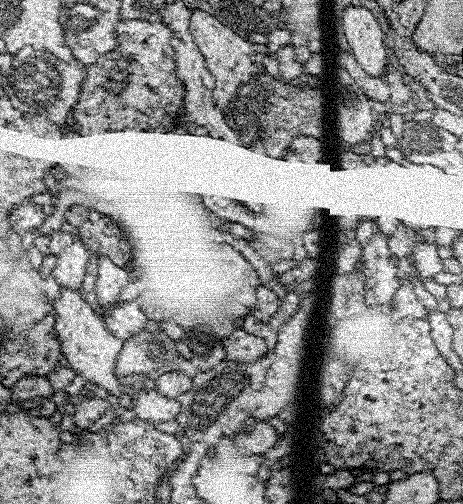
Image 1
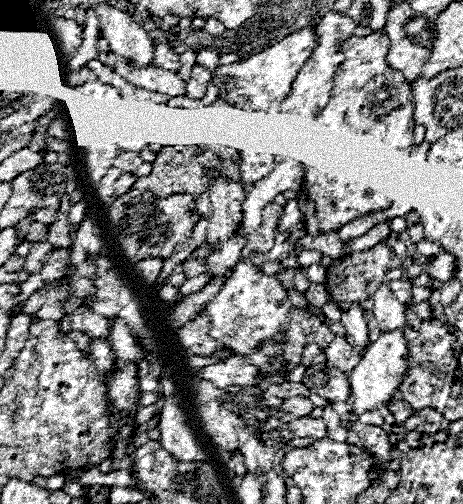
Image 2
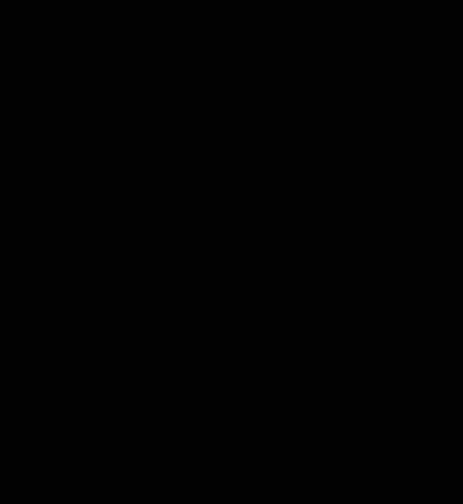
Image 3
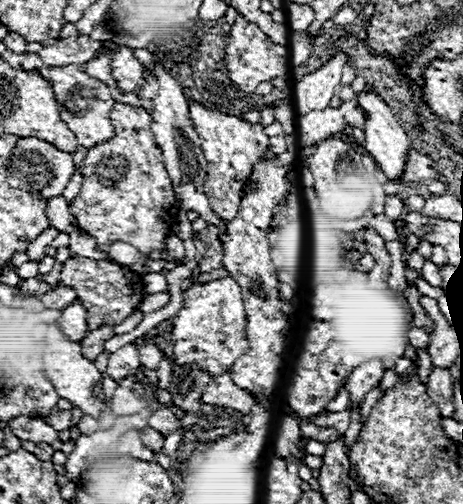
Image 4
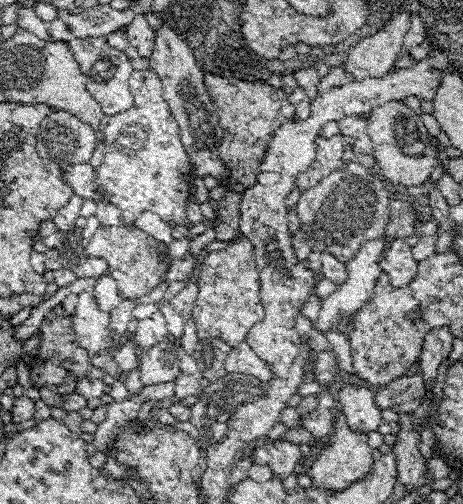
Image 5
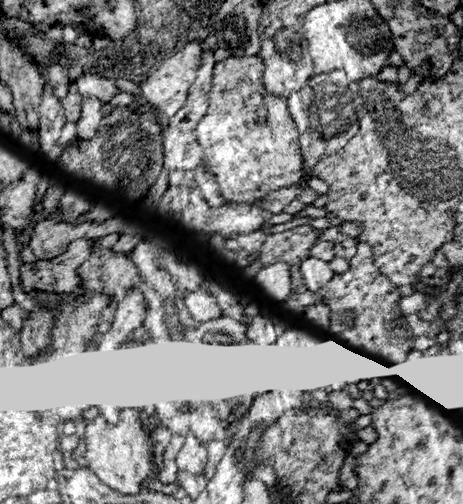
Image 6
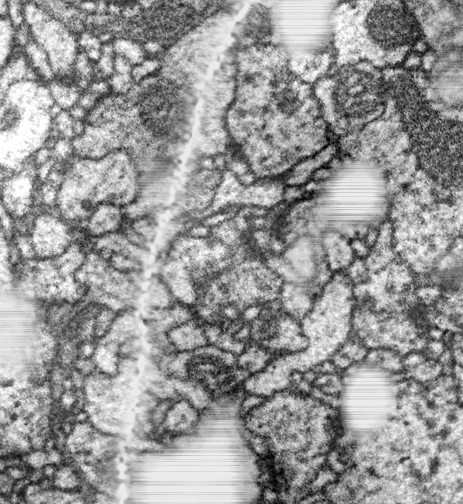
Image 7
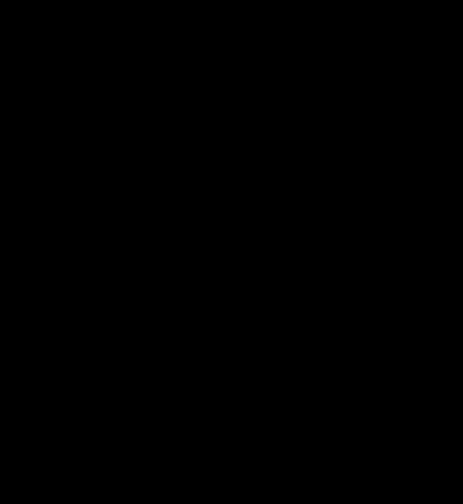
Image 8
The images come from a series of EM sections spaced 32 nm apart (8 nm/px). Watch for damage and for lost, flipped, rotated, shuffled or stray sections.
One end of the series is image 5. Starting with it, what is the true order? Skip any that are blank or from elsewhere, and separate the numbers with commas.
5, 4, 2, 1, 7, 6

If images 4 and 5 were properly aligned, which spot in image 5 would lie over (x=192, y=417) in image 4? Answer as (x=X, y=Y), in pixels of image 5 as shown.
(x=216, y=385)

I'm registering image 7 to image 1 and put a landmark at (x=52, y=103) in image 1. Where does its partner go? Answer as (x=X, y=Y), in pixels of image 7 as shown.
(x=344, y=116)

